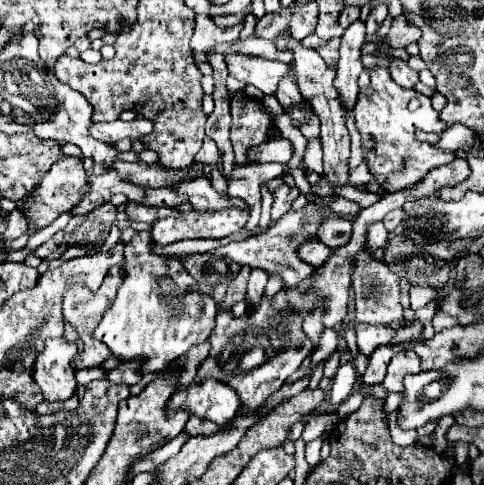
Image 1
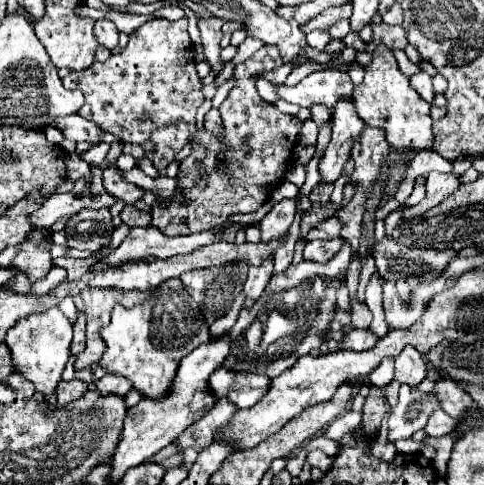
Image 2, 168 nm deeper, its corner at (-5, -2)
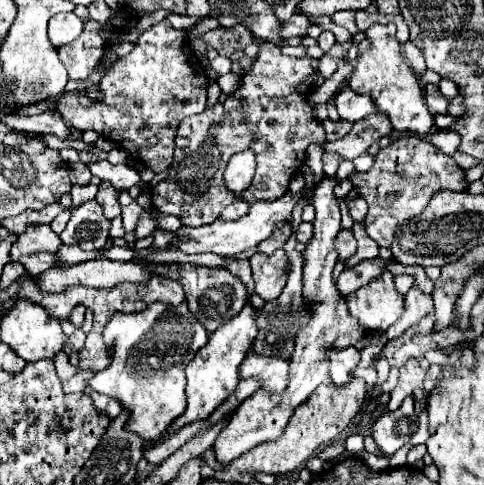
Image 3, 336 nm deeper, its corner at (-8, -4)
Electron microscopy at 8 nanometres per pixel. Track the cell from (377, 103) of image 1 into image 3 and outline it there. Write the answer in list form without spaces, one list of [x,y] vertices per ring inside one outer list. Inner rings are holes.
[[[374,23],[366,31],[366,39],[370,39],[370,47],[364,53],[360,53],[356,61],[352,63],[354,71],[350,77],[350,89],[356,93],[368,93],[374,99],[378,111],[390,117],[394,129],[418,131],[418,133],[430,131],[434,125],[434,119],[424,103],[420,81],[416,79],[406,59],[402,57],[402,47],[396,41],[396,27],[392,23],[390,25]]]

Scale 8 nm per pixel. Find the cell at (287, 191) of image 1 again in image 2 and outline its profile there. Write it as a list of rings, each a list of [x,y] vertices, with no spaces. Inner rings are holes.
[[[283,199],[277,203],[259,223],[261,229],[261,241],[269,241],[275,237],[281,237],[293,223],[297,211],[297,199]]]

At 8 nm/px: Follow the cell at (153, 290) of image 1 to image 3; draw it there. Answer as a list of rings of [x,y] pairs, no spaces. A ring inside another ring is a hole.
[[[153,303],[143,311],[137,311],[137,321],[128,317],[126,313],[115,312],[110,323],[104,329],[104,339],[112,347],[112,365],[104,371],[98,371],[92,379],[86,381],[86,385],[90,389],[102,393],[102,395],[114,397],[116,401],[120,401],[120,405],[126,411],[130,411],[130,417],[126,421],[128,431],[134,431],[144,441],[158,441],[168,431],[172,421],[176,417],[180,417],[182,411],[186,409],[186,395],[184,395],[186,375],[184,375],[184,369],[192,361],[196,351],[206,345],[206,341],[208,341],[206,329],[188,311],[186,303],[182,303],[174,309],[166,309],[166,311],[162,303]]]

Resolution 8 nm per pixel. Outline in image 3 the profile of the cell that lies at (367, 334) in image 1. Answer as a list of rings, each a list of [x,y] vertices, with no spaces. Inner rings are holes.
[[[346,347],[330,357],[330,379],[336,387],[344,387],[350,381],[350,373],[360,361],[360,351],[356,347]]]

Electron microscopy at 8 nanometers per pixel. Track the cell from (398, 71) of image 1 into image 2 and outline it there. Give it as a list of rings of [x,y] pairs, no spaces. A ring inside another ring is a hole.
[[[419,71],[419,73],[415,73],[415,75],[409,77],[409,83],[413,85],[413,89],[415,89],[427,103],[433,101],[435,91],[433,91],[433,85],[431,85],[431,75]]]

